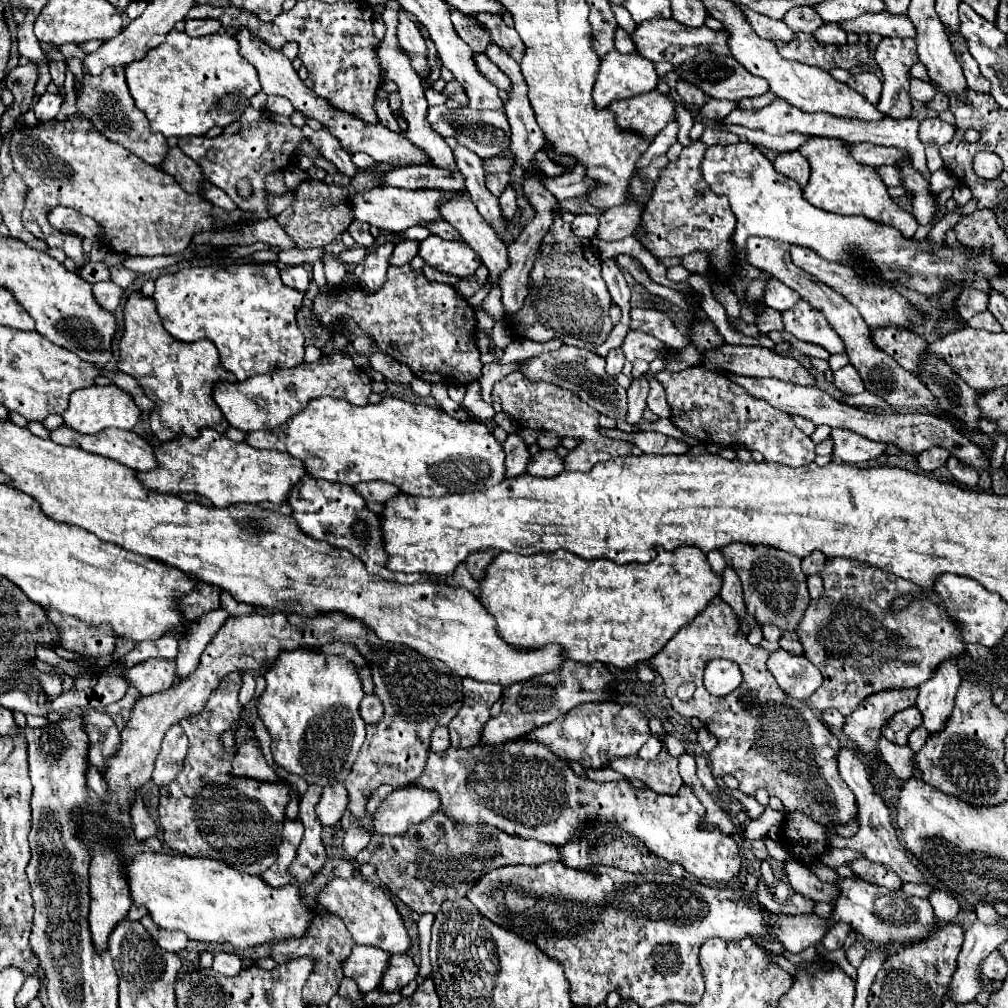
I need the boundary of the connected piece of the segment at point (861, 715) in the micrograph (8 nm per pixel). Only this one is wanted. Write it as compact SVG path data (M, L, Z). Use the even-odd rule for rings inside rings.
M904 689L904 691L882 691L882 693L876 693L872 695L872 699L864 699L864 703L860 703L860 707L846 719L844 723L844 735L862 751L862 755L868 759L870 763L870 769L874 773L874 779L872 779L872 787L876 787L876 793L882 795L882 791L886 789L886 779L888 779L888 767L880 761L878 757L878 737L882 735L882 727L886 723L886 719L890 719L894 713L906 709L906 707L912 707L916 703L916 695L918 695L918 689Z

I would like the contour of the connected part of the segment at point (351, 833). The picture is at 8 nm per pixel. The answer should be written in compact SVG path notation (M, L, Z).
M348 811L342 817L340 825L346 831L342 847L354 859L362 849L366 849L366 845L370 842L370 834L366 832L366 827L362 827L362 823L358 819L354 819Z

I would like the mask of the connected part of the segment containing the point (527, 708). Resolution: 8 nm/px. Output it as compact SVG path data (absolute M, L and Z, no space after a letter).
M568 659L558 671L544 673L536 679L514 683L504 689L504 705L500 715L490 717L488 723L482 727L480 745L500 745L514 739L520 739L522 735L530 733L536 727L548 725L554 719L566 715L570 709L588 703L588 701L606 701L608 699L608 683L614 679L614 675L604 667L604 663L572 663Z

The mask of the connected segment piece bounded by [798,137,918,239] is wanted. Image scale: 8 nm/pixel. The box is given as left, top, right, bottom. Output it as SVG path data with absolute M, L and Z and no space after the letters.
M808 139L806 145L798 149L810 163L812 175L804 189L804 197L808 203L826 209L830 213L838 215L864 215L876 223L884 223L890 227L896 227L904 237L912 237L918 223L912 213L898 207L890 195L884 181L876 175L876 169L856 163L852 159L852 153L848 151L848 143L840 139Z

